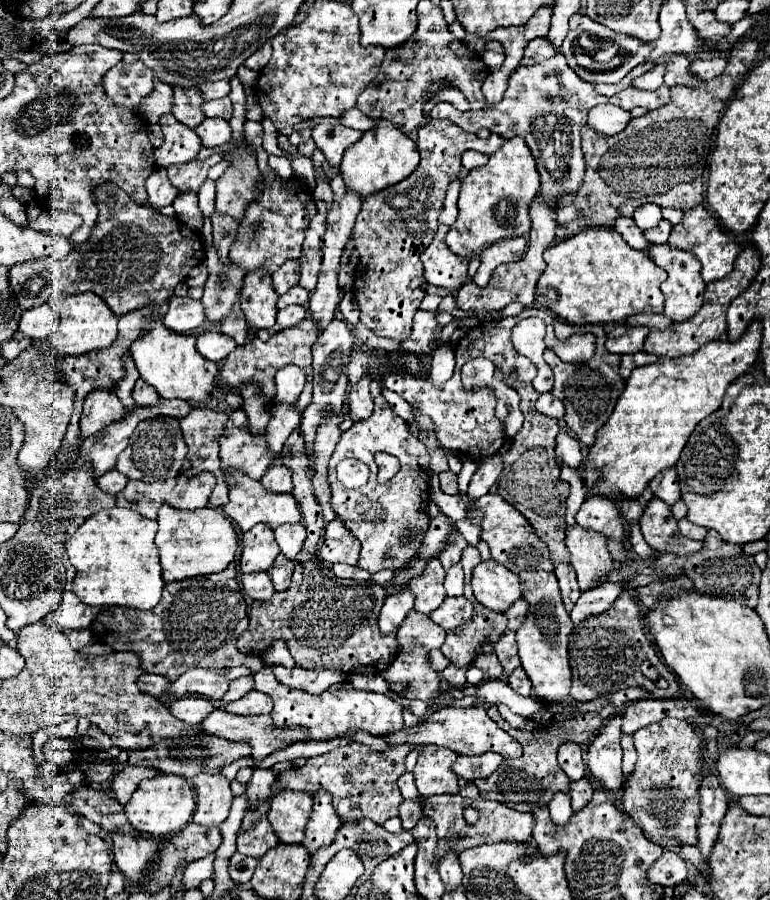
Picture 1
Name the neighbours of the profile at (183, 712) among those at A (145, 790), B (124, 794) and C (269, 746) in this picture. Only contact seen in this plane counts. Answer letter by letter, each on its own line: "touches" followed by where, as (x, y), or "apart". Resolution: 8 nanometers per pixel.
A: apart
B: apart
C: touches (207, 716)

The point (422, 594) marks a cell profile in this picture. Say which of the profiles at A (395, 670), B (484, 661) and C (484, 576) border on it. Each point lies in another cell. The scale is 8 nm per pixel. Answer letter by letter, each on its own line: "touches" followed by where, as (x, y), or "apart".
A: apart
B: apart
C: apart

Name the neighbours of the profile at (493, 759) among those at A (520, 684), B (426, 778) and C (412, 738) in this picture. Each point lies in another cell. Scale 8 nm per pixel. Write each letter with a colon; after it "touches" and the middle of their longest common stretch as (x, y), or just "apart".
A: apart
B: touches (454, 771)
C: touches (485, 752)

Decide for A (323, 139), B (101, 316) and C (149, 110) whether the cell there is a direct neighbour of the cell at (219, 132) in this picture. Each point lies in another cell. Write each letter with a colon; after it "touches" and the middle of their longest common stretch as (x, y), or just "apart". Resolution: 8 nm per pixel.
A: apart
B: apart
C: apart

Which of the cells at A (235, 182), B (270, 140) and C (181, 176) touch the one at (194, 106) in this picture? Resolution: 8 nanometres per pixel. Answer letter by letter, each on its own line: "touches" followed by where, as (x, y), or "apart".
A: apart
B: apart
C: apart

